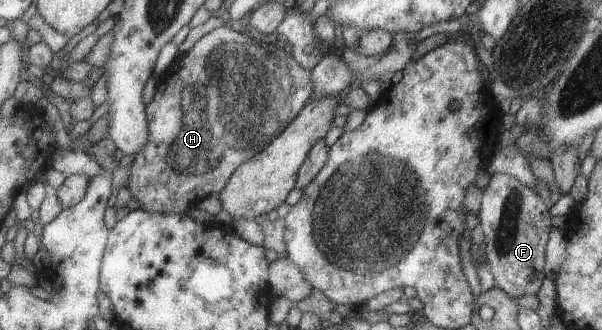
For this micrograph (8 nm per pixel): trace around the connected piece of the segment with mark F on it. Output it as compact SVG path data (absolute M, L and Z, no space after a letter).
M499 173L490 176L480 200L478 218L494 288L513 299L535 296L545 278L544 250L556 221L549 215L548 202L541 200L517 179Z

